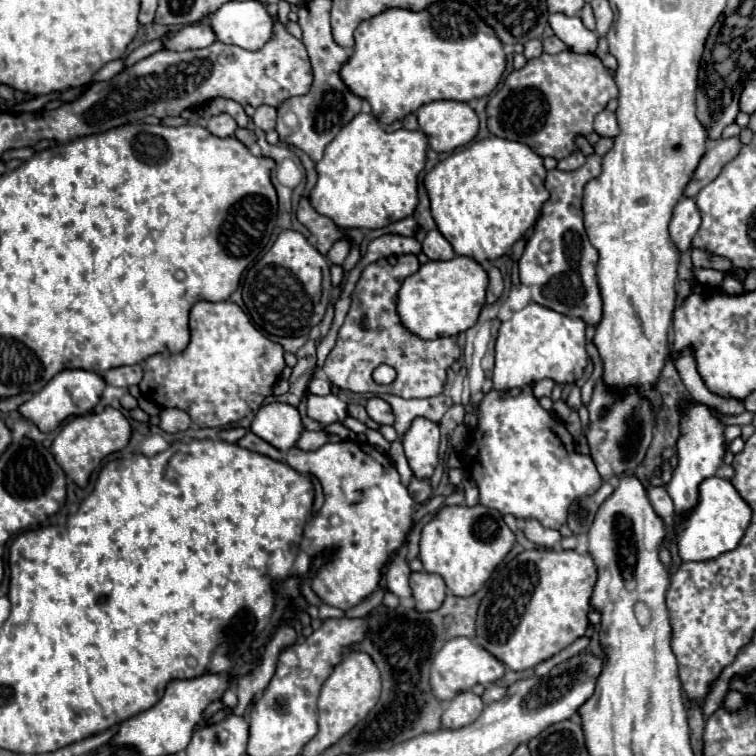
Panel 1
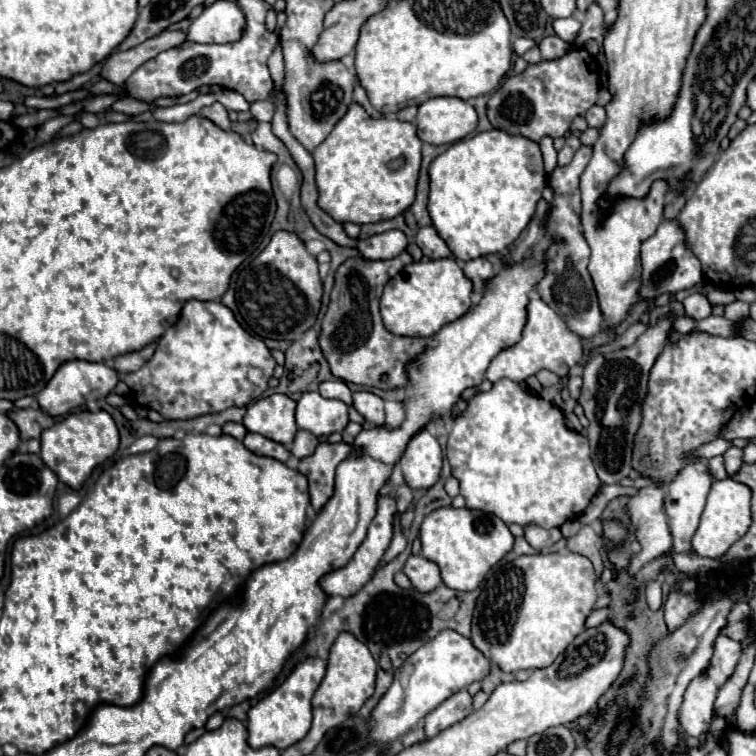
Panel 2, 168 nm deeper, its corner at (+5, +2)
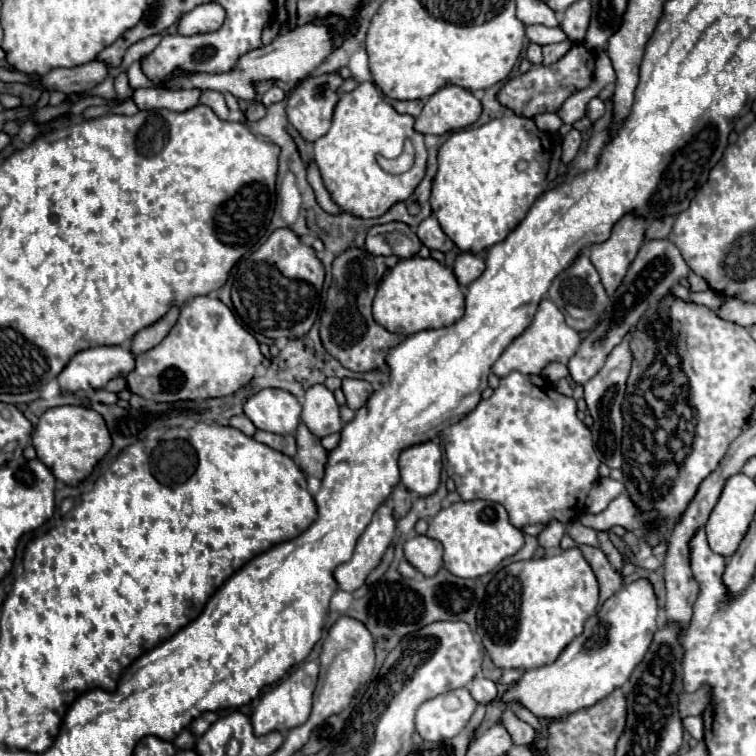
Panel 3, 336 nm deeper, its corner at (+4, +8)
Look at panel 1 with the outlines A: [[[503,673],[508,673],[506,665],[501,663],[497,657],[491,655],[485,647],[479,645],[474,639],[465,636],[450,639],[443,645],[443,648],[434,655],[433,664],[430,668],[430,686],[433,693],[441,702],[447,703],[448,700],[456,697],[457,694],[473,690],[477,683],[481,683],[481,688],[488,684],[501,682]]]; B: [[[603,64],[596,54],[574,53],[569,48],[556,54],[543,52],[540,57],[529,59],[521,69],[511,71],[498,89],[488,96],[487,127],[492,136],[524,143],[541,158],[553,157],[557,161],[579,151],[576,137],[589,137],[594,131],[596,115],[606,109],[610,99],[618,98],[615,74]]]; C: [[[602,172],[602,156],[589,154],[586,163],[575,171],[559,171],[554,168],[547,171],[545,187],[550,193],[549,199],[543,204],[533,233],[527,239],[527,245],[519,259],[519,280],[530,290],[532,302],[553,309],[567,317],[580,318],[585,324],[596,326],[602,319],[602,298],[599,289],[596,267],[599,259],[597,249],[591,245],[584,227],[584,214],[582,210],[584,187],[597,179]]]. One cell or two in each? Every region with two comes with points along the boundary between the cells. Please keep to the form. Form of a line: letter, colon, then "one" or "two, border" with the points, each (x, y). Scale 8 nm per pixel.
A: one
B: one
C: one

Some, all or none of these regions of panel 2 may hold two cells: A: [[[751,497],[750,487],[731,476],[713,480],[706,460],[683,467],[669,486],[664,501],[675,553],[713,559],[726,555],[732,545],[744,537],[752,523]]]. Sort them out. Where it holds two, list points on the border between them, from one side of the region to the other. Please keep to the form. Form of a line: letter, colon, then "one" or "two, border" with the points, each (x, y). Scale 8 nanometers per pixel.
A: two, border (713, 480), (707, 492), (698, 524), (691, 538), (692, 551), (696, 555)

